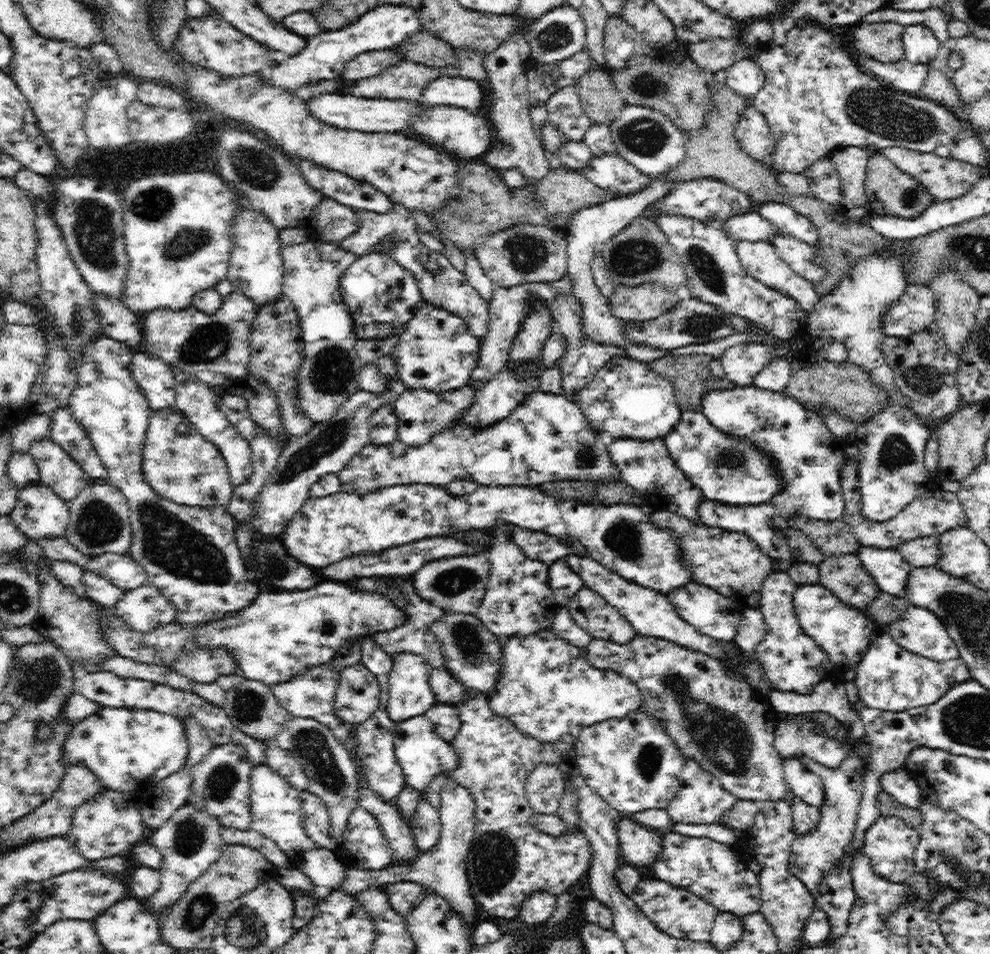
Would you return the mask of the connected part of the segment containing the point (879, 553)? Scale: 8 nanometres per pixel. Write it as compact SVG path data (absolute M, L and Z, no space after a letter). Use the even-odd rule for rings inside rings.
M858 546L856 554L879 585L880 591L904 597L906 580L912 566L904 560L897 549Z

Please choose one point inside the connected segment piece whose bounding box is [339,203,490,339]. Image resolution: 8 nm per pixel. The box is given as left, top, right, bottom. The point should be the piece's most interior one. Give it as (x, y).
(441, 284)

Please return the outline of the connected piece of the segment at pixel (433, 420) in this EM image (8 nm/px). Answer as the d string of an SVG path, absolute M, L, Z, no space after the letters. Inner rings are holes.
M472 386L452 390L449 393L436 394L428 390L408 390L393 403L392 409L398 418L397 440L410 446L417 447L426 444L436 434L452 427L454 422L460 422L469 413L469 406L474 404L477 390Z

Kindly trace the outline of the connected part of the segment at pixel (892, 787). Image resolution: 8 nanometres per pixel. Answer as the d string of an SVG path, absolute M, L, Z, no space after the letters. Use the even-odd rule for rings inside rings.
M907 769L885 772L880 779L881 790L888 792L896 801L910 808L919 808L923 803L919 784Z

